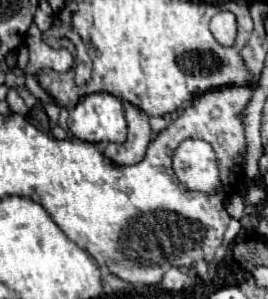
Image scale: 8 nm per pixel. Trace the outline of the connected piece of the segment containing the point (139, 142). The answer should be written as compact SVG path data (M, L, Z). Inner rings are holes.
M124 103L124 107L126 107L126 121L128 121L128 139L122 145L108 143L102 151L106 159L110 159L114 165L120 165L120 167L130 163L140 163L152 139L148 115L144 115L130 103Z

